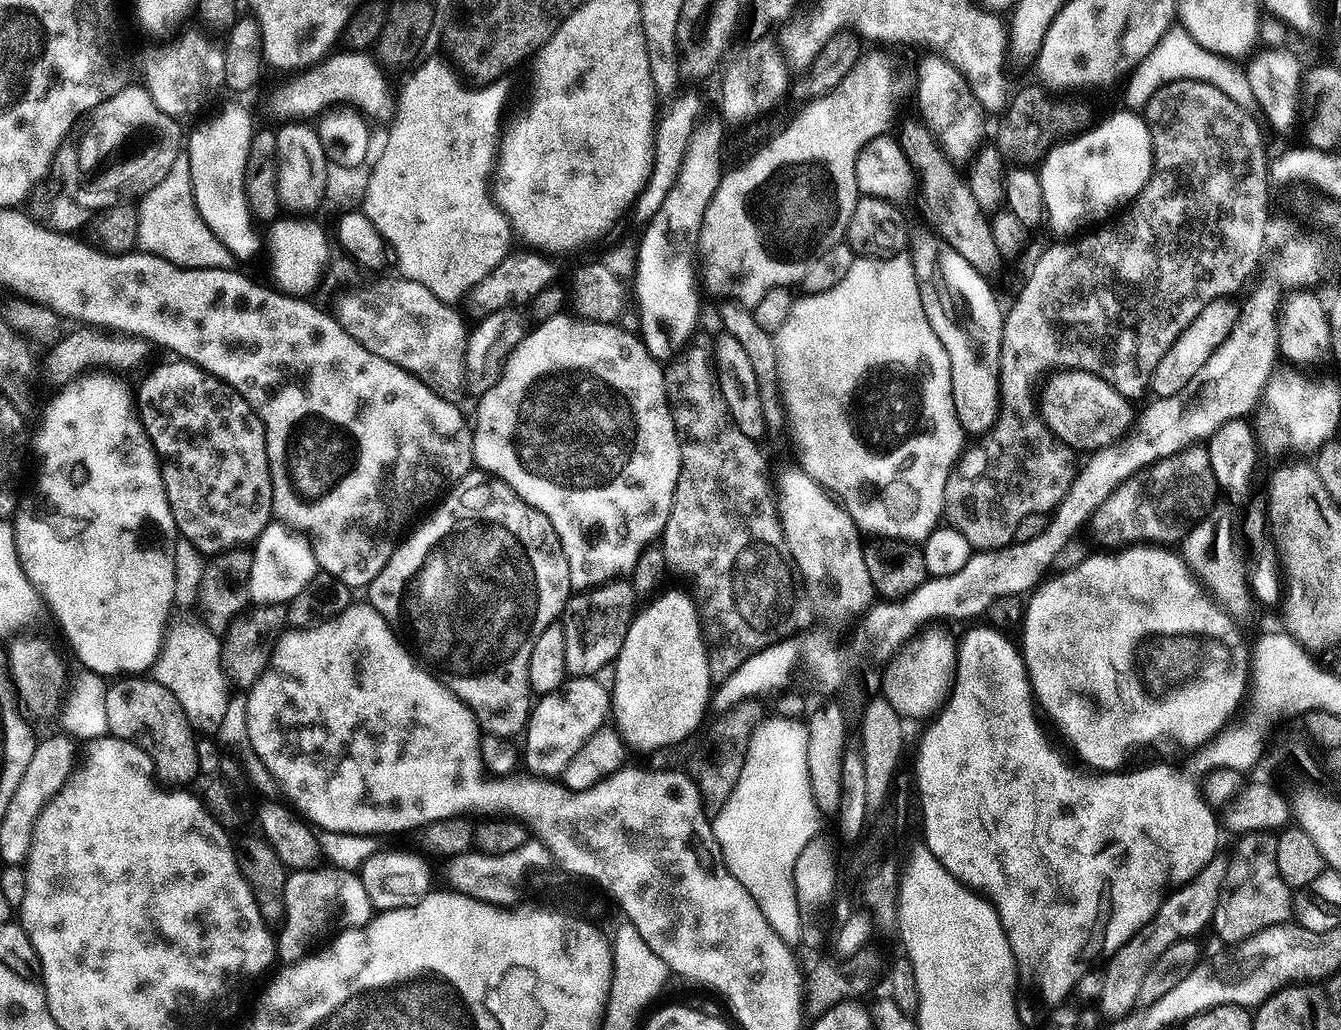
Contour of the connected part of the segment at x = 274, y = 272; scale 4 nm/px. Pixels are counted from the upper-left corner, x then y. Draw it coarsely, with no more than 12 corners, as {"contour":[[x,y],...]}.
{"contour":[[280,216],[264,234],[277,291],[311,295],[332,250],[308,216]]}

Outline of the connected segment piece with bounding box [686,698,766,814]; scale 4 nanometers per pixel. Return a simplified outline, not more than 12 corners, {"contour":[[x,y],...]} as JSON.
{"contour":[[759,699],[721,711],[686,771],[714,814],[730,798]]}

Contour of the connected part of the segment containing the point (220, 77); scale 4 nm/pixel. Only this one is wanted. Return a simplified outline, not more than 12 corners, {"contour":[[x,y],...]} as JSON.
{"contour":[[185,31],[144,64],[166,114],[196,112],[224,82],[224,49]]}

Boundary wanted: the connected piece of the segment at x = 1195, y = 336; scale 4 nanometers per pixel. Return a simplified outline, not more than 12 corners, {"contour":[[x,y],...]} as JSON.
{"contour":[[1210,301],[1152,371],[1153,397],[1178,394],[1222,346],[1238,308]]}

